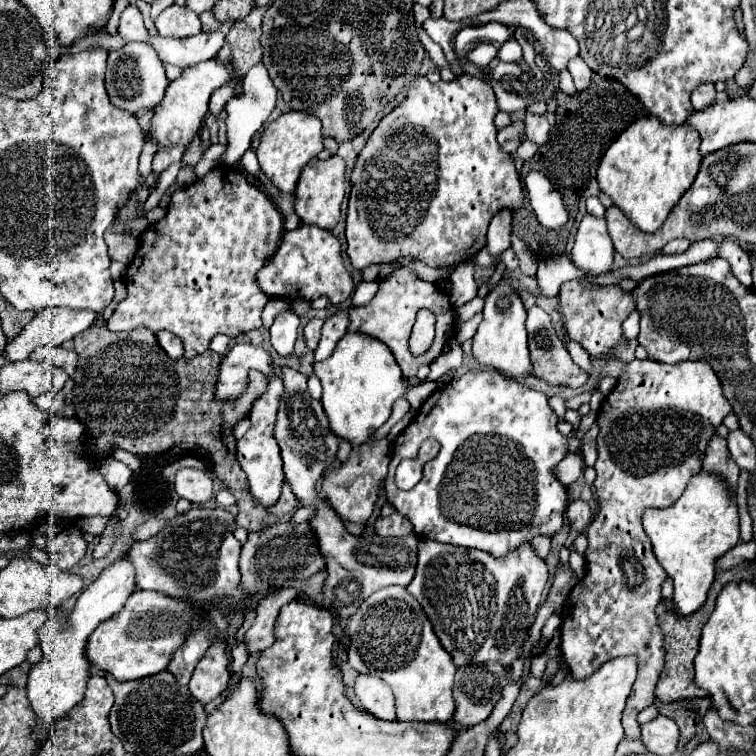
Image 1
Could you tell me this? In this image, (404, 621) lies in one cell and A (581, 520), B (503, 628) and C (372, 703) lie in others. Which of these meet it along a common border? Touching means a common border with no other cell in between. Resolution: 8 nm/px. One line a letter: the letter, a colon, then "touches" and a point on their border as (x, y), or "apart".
A: apart
B: touches (432, 627)
C: touches (388, 687)

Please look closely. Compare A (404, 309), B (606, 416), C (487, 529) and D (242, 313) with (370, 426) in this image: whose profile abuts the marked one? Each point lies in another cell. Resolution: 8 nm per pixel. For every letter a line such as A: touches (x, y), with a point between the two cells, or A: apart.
A: touches (387, 348)
B: apart
C: touches (427, 397)
D: apart

